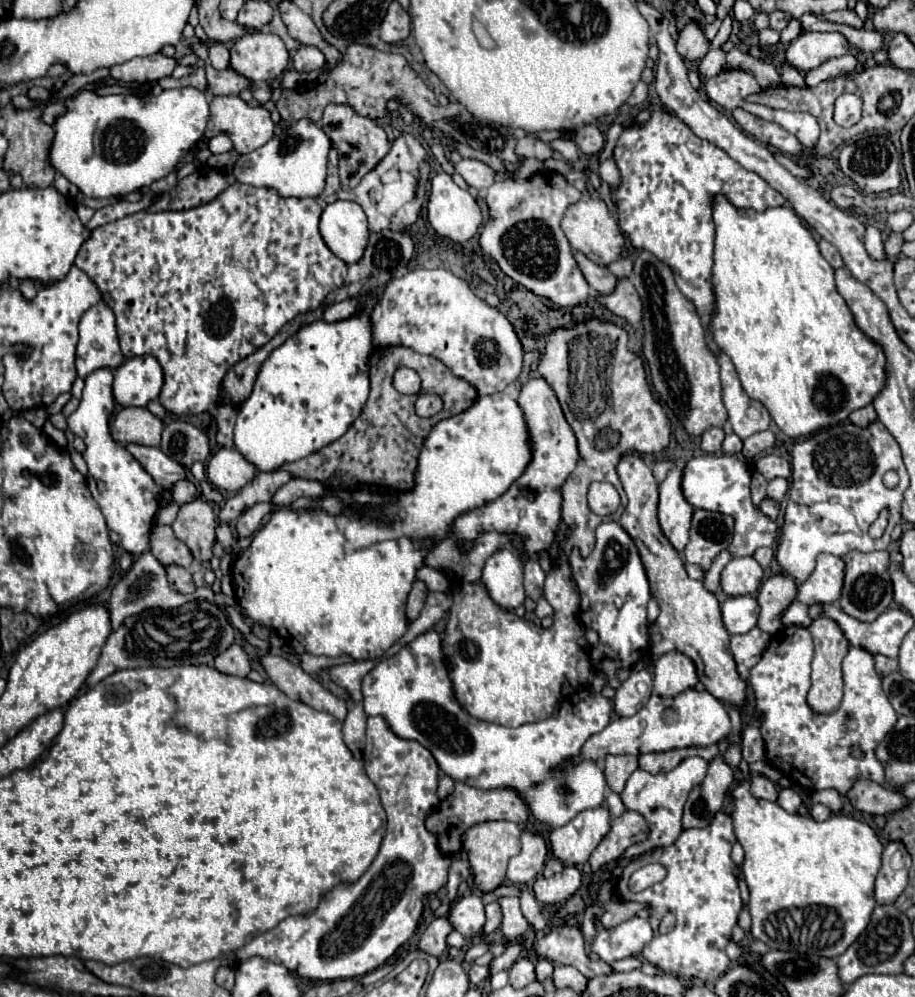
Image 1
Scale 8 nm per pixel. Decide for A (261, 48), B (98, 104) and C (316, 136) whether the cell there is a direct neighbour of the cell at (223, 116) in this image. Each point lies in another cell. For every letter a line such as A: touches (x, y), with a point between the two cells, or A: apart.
A: apart
B: touches (209, 116)
C: touches (260, 146)

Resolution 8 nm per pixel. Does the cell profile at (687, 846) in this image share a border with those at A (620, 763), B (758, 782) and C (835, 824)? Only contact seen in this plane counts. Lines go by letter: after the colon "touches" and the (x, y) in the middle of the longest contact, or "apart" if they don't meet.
A: apart
B: apart
C: touches (732, 826)

